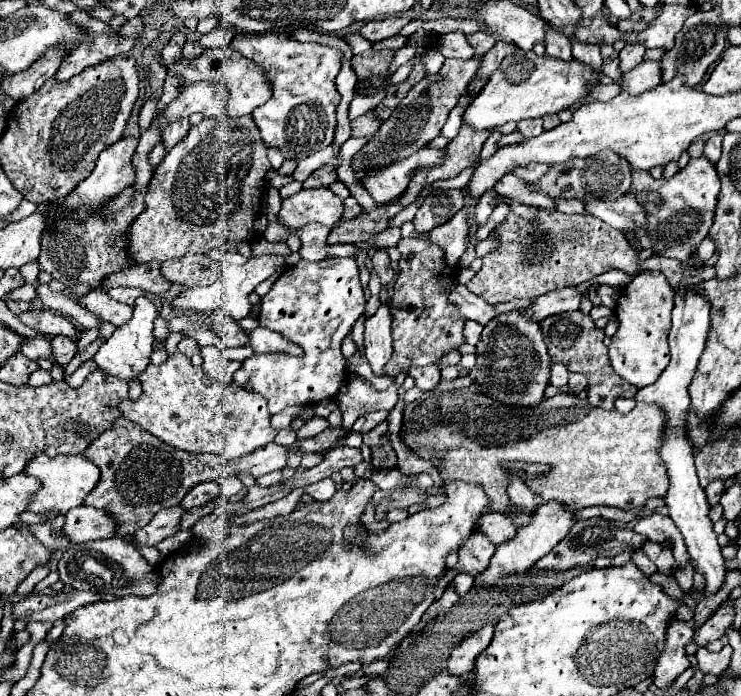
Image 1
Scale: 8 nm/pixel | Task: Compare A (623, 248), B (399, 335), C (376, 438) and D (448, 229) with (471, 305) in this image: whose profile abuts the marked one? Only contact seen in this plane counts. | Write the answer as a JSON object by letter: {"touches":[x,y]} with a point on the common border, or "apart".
{"A":{"touches":[479,296]},"B":{"touches":[455,302]},"C":"apart","D":"apart"}

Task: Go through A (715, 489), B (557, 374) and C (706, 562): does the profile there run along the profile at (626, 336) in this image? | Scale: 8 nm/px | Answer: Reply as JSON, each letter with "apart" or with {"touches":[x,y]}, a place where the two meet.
{"A":"apart","B":"apart","C":{"touches":[657,377]}}

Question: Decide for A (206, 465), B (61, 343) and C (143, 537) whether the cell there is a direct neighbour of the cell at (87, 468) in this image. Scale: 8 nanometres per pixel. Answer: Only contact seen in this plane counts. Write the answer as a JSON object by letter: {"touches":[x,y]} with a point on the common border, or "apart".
{"A":{"touches":[99,476]},"B":"apart","C":"apart"}

